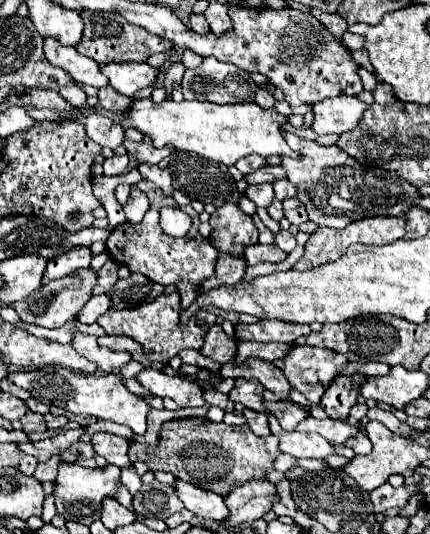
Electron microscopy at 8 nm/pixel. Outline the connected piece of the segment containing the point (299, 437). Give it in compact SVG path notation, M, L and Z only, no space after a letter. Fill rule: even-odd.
M268 415L270 431L280 439L280 451L292 457L308 457L308 459L324 459L334 453L334 447L316 433L298 433L284 431L280 423L276 423L274 415Z

